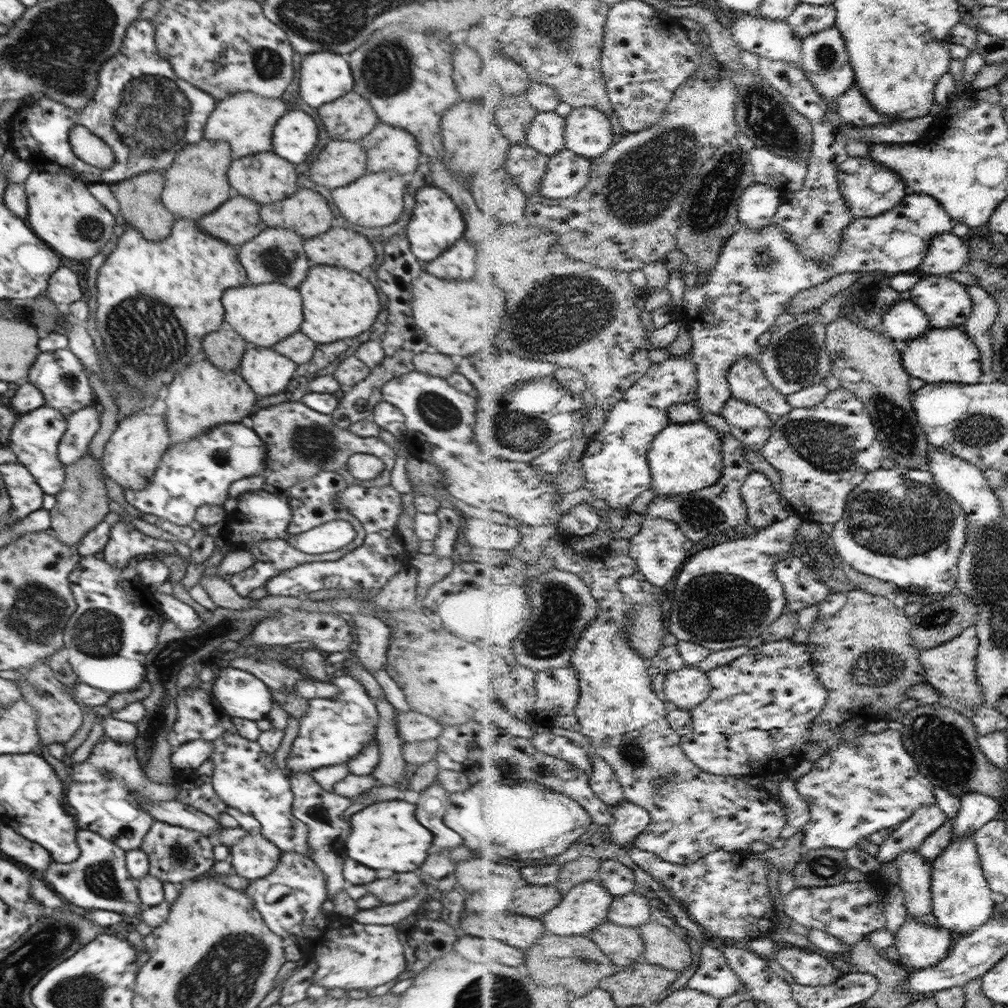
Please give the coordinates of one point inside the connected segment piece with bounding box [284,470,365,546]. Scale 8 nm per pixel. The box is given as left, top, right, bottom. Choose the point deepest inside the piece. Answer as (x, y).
(312, 500)

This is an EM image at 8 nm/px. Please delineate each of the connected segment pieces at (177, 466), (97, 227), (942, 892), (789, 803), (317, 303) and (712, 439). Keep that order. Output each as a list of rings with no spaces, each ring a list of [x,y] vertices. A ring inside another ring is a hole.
[[[242,423],[221,424],[190,442],[179,442],[168,448],[147,486],[140,491],[124,489],[124,495],[126,501],[141,513],[153,514],[178,526],[188,526],[200,506],[226,503],[234,482],[262,474],[266,469],[266,452],[265,442],[254,430]]]
[[[33,170],[24,182],[27,194],[28,218],[32,232],[46,242],[52,250],[70,260],[89,260],[114,237],[115,217],[90,194],[88,186],[74,177],[62,173]]]
[[[974,834],[950,841],[949,848],[936,861],[932,861],[931,866],[933,914],[937,916],[937,922],[941,926],[948,928],[951,933],[964,936],[981,928],[992,918],[996,908],[994,893],[985,877]]]
[[[786,776],[779,783],[779,790],[780,794],[777,797],[787,809],[789,818],[789,824],[782,831],[781,838],[790,840],[794,834],[805,830],[806,825],[811,820],[811,810],[808,801],[804,799],[802,793],[799,791],[797,781]]]
[[[316,265],[308,272],[306,280],[299,286],[302,296],[302,334],[306,334],[316,344],[330,344],[354,338],[366,332],[377,320],[381,310],[376,289],[360,274],[332,268],[332,266]]]
[[[704,419],[701,422],[672,423],[656,438],[649,460],[654,475],[653,489],[658,496],[692,494],[717,485],[725,476],[725,438]]]

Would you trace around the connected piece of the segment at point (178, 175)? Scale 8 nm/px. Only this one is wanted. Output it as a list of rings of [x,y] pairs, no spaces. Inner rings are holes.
[[[202,138],[200,142],[194,145],[186,145],[186,148],[178,150],[176,158],[165,169],[164,188],[161,194],[162,204],[170,210],[175,219],[189,219],[194,222],[198,221],[196,218],[202,219],[207,214],[210,214],[210,212],[215,212],[221,204],[225,204],[233,195],[232,188],[228,182],[228,176],[226,176],[232,161],[232,150],[228,142]]]

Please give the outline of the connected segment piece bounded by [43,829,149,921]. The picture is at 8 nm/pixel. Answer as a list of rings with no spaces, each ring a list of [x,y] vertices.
[[[79,829],[77,841],[80,856],[74,862],[58,864],[52,860],[48,868],[43,871],[46,882],[54,886],[54,892],[80,908],[116,912],[127,921],[138,918],[142,911],[149,908],[141,902],[137,881],[128,873],[125,865],[125,850],[109,839],[102,838],[100,834],[88,830]]]

